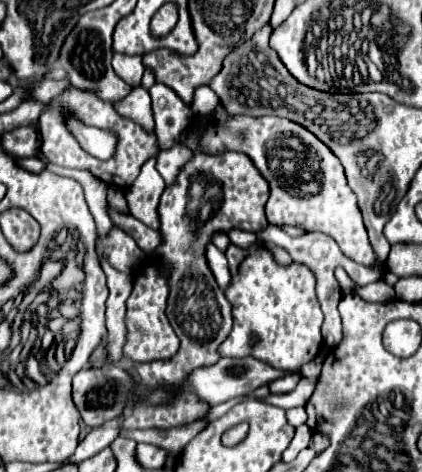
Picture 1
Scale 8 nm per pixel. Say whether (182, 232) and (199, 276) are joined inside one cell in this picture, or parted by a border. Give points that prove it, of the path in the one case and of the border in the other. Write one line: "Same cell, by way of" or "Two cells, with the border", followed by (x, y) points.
Same cell, by way of (179, 256)

